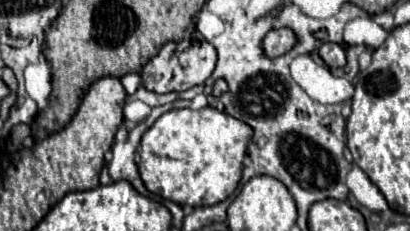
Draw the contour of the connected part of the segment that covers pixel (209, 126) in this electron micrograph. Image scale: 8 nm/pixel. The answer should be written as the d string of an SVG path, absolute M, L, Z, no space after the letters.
M206 107L202 111L194 109L172 109L156 119L156 123L144 133L140 143L140 175L146 183L148 191L160 195L162 199L170 199L178 205L216 205L230 197L242 177L242 161L246 157L248 141L252 139L252 127L244 121L218 111L214 107Z

